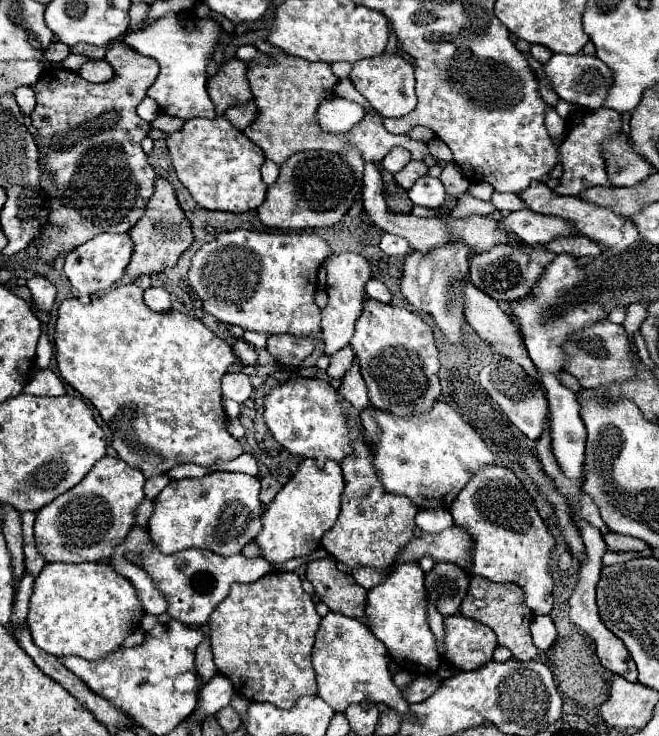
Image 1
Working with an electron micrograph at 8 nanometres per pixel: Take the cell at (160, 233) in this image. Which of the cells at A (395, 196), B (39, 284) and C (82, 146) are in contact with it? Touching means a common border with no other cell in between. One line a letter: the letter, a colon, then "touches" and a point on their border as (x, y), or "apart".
A: apart
B: apart
C: touches (145, 206)

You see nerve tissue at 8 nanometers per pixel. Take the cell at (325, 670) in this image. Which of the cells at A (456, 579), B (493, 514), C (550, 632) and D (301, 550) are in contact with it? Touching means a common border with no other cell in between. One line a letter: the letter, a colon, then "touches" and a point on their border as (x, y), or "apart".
A: apart
B: apart
C: apart
D: apart

